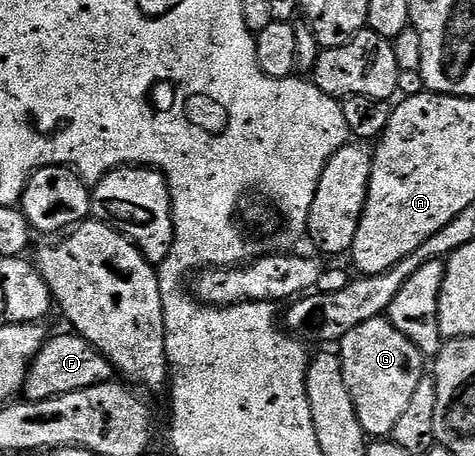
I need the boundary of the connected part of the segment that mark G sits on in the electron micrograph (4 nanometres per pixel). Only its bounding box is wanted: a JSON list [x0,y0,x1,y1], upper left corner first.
[337,317,425,437]

